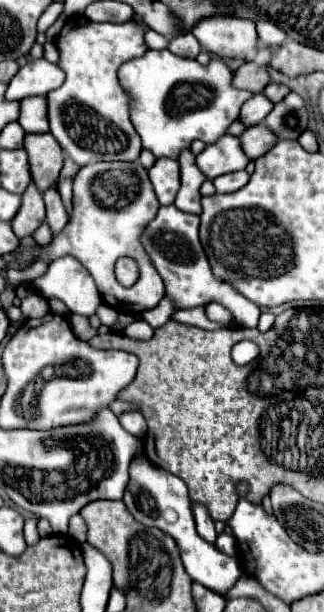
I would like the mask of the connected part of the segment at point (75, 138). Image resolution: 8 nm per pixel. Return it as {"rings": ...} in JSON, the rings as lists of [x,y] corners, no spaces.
{"rings":[[[71,17],[61,29],[55,45],[59,51],[57,67],[63,69],[67,77],[59,89],[47,93],[47,119],[51,125],[51,135],[79,167],[93,161],[135,161],[141,153],[141,139],[137,137],[137,131],[129,121],[129,99],[125,97],[123,89],[117,83],[117,69],[121,63],[141,57],[147,51],[143,43],[141,25],[137,21],[115,25],[115,23],[93,23],[85,17]]]}

